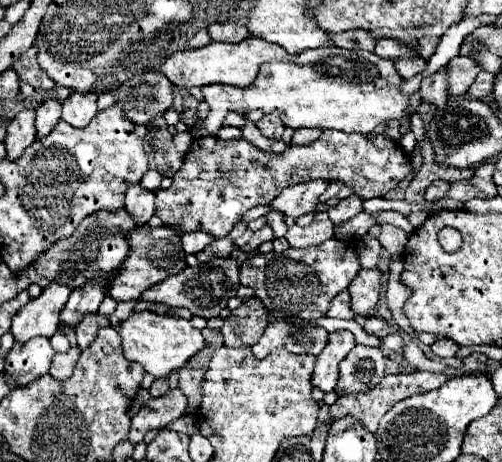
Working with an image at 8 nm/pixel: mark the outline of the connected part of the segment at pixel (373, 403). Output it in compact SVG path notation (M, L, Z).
M416 370L416 372L410 372L410 374L392 374L392 376L384 376L382 382L372 388L368 394L346 394L346 396L340 396L336 400L334 406L330 406L330 418L336 420L336 418L344 418L344 416L354 416L358 418L360 424L366 426L366 430L370 430L372 434L376 432L378 428L378 422L380 418L400 400L404 398L410 398L414 394L420 394L420 392L430 392L438 386L442 386L444 382L448 380L446 374L432 374L432 372L422 372L422 370Z

